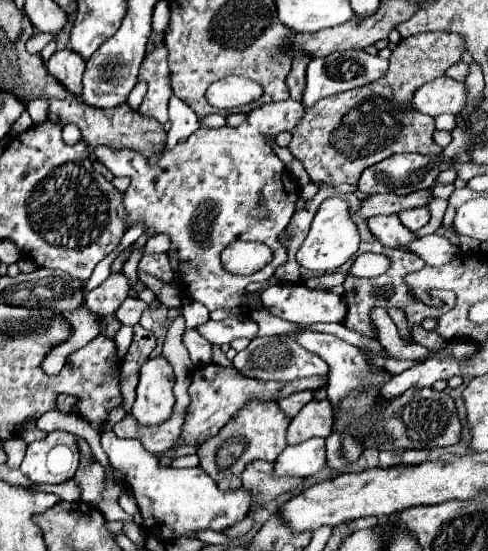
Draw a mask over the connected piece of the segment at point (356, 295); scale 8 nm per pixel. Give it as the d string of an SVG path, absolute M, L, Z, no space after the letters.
M359 221L359 223L356 222L356 224L359 232L361 232L361 244L359 244L359 250L357 250L357 254L355 254L347 264L343 264L341 268L337 268L337 270L335 270L336 272L345 272L347 276L351 276L351 274L349 274L349 268L351 268L351 264L355 262L355 258L357 258L359 254L363 254L363 252L385 254L385 256L389 256L389 258L395 260L395 262L392 262L390 269L385 274L373 278L373 280L367 280L367 278L345 278L345 282L343 282L343 288L345 288L343 298L345 298L349 310L347 310L347 316L345 316L345 322L343 322L343 324L345 324L349 330L355 330L355 332L363 334L365 338L377 340L377 328L375 328L375 322L371 320L371 308L375 308L375 306L383 306L383 308L399 308L401 312L405 312L409 330L413 330L413 326L421 324L425 318L439 318L439 316L443 316L445 312L449 312L449 310L455 306L456 296L452 291L447 290L430 291L432 297L441 299L444 304L444 306L439 307L439 310L435 307L423 306L423 304L415 302L415 300L409 296L409 290L407 290L403 278L405 278L405 274L409 274L409 272L421 270L421 268L425 266L425 262L423 262L417 254L407 252L407 250L387 250L387 248L381 246L381 242L371 234L364 221Z

